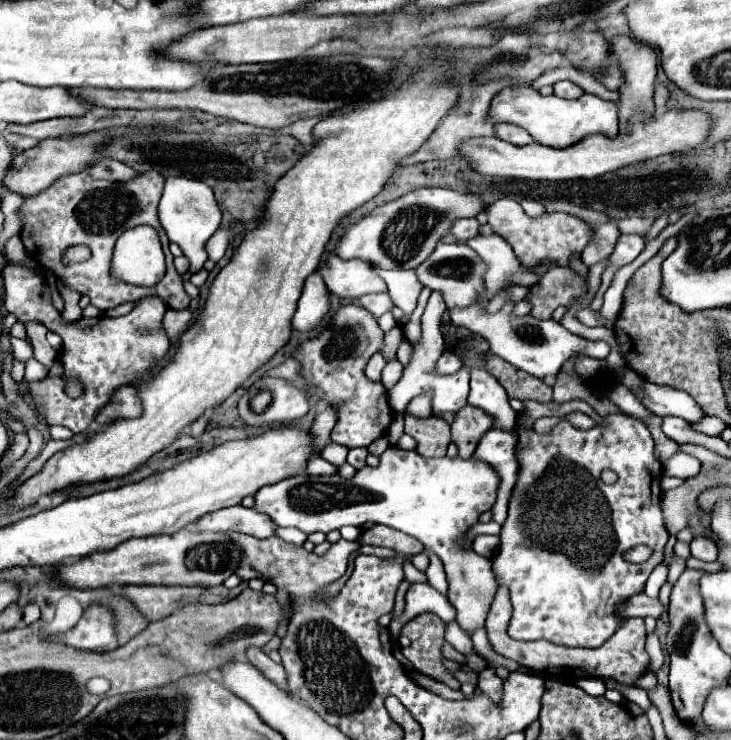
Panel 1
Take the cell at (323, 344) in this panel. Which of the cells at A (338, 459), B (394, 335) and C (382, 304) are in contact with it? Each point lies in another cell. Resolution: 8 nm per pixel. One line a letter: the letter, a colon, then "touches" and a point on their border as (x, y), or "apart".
A: touches (339, 444)
B: touches (383, 341)
C: touches (367, 310)

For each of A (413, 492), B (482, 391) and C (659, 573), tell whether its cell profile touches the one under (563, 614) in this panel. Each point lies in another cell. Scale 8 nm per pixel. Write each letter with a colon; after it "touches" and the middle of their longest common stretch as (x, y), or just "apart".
A: touches (494, 573)
B: touches (517, 423)
C: touches (649, 574)

